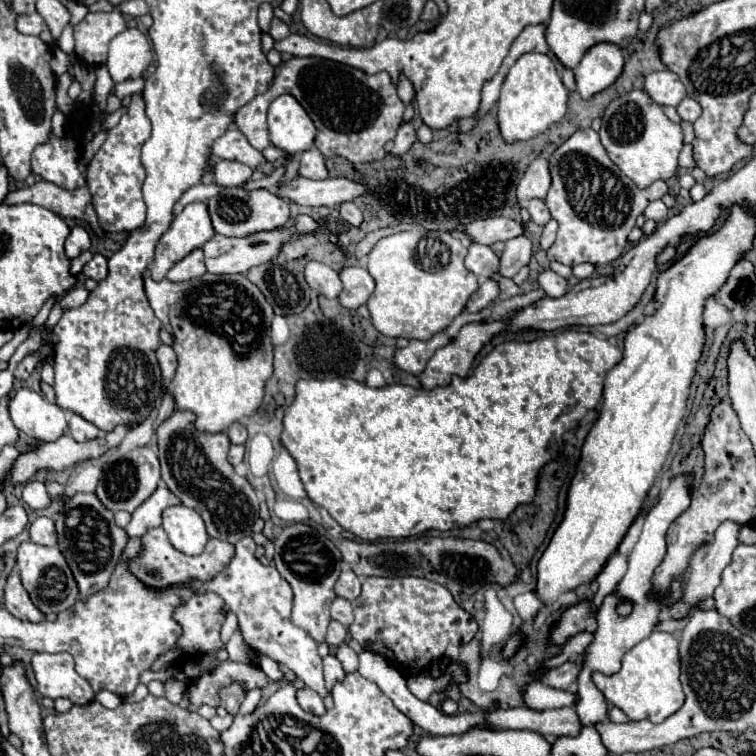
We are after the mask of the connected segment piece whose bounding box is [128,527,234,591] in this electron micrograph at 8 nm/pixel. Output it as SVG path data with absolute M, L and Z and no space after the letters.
M162 527L150 529L148 533L144 533L140 537L140 541L142 541L142 549L136 557L128 559L128 569L138 581L142 581L146 587L150 587L154 591L166 591L172 587L186 587L186 585L194 585L194 581L210 581L220 571L224 571L234 557L234 545L224 543L220 539L208 539L202 555L188 557L172 547L172 543L168 541L166 531Z

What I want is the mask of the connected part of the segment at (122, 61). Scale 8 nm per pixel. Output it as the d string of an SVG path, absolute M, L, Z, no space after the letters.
M126 29L110 41L110 53L106 67L114 83L138 79L152 63L152 47L144 33L138 29Z

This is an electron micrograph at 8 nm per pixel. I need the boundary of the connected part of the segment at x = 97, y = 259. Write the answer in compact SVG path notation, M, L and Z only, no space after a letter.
M94 255L92 261L88 261L82 269L82 273L88 277L88 279L94 279L94 281L102 281L106 275L108 275L108 265L106 265L106 257L102 255Z

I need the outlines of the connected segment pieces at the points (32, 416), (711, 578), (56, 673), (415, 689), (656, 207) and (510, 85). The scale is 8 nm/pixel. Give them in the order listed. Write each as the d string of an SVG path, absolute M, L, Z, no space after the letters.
M18 389L10 401L10 417L14 425L28 437L38 441L56 441L68 431L66 413L48 403L32 389Z
M724 521L724 523L720 523L720 527L714 531L714 541L712 541L712 543L702 543L702 545L694 551L694 555L690 557L690 565L688 565L688 575L686 575L686 583L684 583L684 595L682 595L682 599L680 599L678 603L674 603L674 607L668 609L674 619L684 617L684 615L688 613L688 609L690 609L692 605L696 605L698 601L702 601L702 599L706 599L706 597L712 597L714 589L716 589L718 583L720 583L720 575L722 575L724 567L730 563L732 553L734 553L734 549L738 547L738 533L740 533L740 529L742 529L742 525L738 525L738 523L734 523L734 521Z
M34 653L32 671L38 691L44 697L68 697L74 705L94 701L94 691L90 683L74 671L74 659L70 653Z
M446 673L444 677L438 677L438 679L426 677L422 674L408 677L408 689L412 691L412 695L416 695L416 697L422 699L422 701L428 701L428 697L430 697L434 691L442 691L442 689L446 689L450 683L452 683L452 675L448 675L448 673Z
M652 201L648 207L646 207L646 211L644 211L644 217L646 219L652 219L652 221L656 221L656 223L662 223L662 221L666 221L668 219L668 207L662 203L662 201Z
M528 53L516 61L502 85L502 93L498 99L498 129L504 143L528 141L558 123L564 117L566 109L568 91L562 85L552 59L542 53Z

